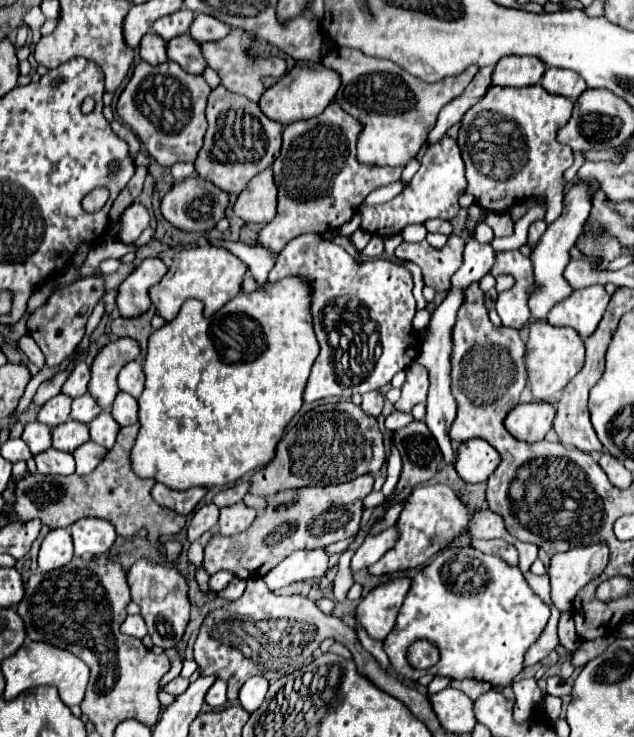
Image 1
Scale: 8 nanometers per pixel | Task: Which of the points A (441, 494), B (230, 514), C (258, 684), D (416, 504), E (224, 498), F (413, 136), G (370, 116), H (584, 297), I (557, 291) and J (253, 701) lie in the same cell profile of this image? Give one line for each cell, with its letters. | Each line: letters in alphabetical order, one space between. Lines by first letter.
A D
B
C J
E
F G
H
I

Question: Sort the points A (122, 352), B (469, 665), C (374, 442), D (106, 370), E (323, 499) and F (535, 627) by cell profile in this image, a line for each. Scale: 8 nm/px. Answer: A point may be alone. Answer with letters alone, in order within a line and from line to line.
A D
B F
C
E

